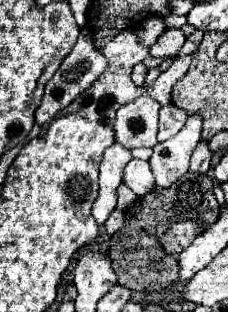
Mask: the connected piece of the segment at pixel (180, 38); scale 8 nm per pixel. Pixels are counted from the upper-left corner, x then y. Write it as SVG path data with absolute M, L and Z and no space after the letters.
M167 29L159 37L159 41L149 49L149 55L151 57L163 57L163 59L175 57L181 51L183 43L185 43L185 35L181 29Z

